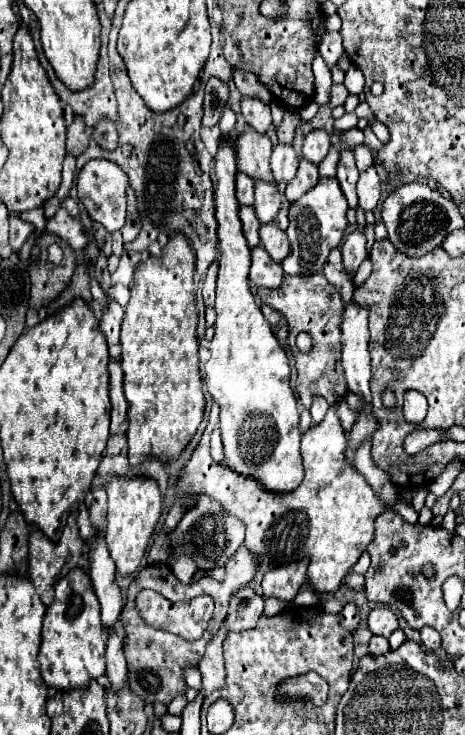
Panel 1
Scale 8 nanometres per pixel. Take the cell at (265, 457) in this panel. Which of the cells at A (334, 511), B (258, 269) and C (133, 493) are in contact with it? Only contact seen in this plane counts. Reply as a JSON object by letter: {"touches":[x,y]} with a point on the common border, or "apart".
{"A":{"touches":[267,490]},"B":{"touches":[250,264]},"C":"apart"}

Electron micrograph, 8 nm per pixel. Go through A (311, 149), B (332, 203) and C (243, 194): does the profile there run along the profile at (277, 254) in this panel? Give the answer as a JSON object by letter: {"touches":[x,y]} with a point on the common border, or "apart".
{"A":"apart","B":{"touches":[289,246]},"C":"apart"}

